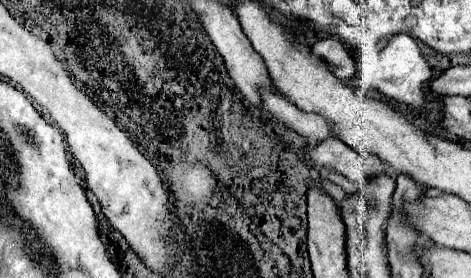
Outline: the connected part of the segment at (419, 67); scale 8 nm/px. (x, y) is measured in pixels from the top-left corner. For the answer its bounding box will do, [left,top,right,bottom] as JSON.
[370,34,432,108]

